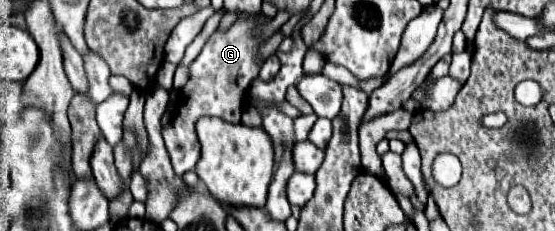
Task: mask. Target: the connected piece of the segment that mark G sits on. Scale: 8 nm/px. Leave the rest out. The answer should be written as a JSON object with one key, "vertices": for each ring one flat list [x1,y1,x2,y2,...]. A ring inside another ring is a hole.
{"vertices":[[243,16,227,30,217,28,205,42,197,60,189,66,189,80,179,92,177,110,171,122,161,130,177,176,183,176,185,172,193,170,199,160,199,140,195,134,195,122,201,116,217,116,227,122,239,124,249,84,259,76,261,70,259,48,267,42,267,38,257,36,259,28,261,20,257,20,257,16]]}

